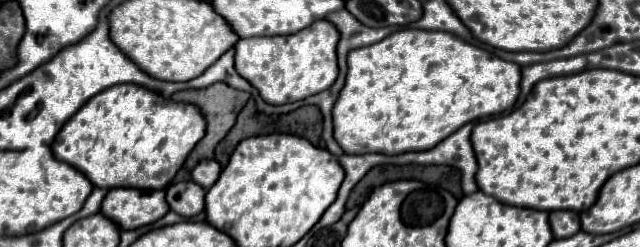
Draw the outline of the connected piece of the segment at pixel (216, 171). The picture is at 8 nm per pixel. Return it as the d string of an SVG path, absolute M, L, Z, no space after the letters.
M201 160L201 162L193 168L191 178L193 178L195 184L203 186L205 190L209 190L209 188L215 184L215 180L219 178L219 174L221 174L221 166L219 166L215 160Z

